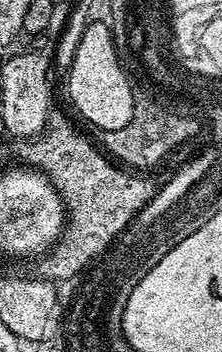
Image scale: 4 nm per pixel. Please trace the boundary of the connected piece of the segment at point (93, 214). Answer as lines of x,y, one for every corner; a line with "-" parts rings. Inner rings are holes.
58,109
51,110
50,116
46,118
46,127
38,135
33,136
29,141
22,141
17,144
18,151
27,159
27,164
33,165
38,171
43,173
55,187
56,193
62,199
63,209
65,211
65,223
62,226
62,233
57,243
50,248
48,253
43,254
37,260
36,269
44,271
47,275
64,276
70,275
70,272
78,270
90,259
95,252
101,251
106,244
106,231
115,231
117,235
128,226
130,215
145,203
150,195
151,178
145,177
134,179
120,174
120,171
114,171
113,167
108,165
105,154
97,146
93,147
80,132
74,128
74,123

